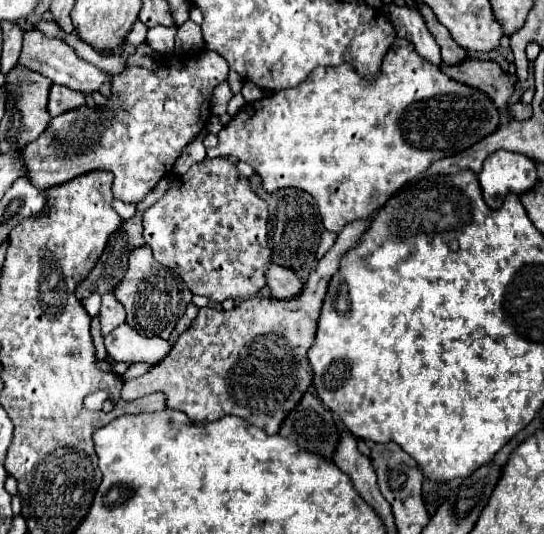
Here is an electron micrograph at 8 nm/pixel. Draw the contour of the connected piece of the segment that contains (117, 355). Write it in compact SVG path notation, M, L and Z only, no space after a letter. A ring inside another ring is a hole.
M126 323L122 327L116 327L110 331L110 335L104 339L108 355L112 361L126 361L126 363L138 363L146 361L150 365L160 363L166 353L170 351L170 343L162 341L158 337L142 337L138 331L128 327Z

